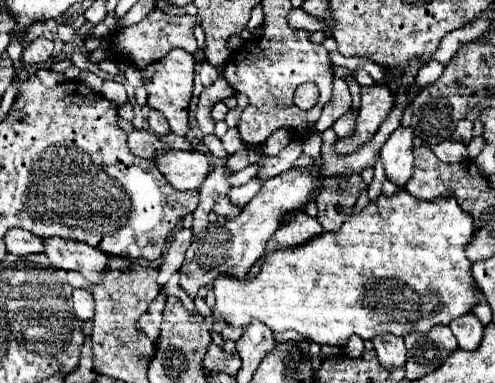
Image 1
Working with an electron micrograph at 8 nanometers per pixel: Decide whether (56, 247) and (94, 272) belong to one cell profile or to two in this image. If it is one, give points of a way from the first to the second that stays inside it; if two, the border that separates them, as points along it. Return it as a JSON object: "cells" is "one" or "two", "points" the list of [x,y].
{"cells":"one","points":[[63,248],[70,257],[79,258],[90,274]]}

